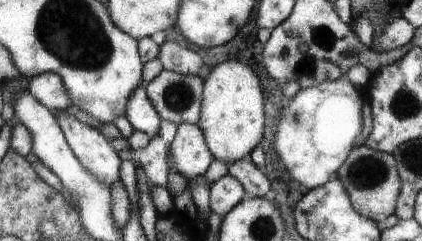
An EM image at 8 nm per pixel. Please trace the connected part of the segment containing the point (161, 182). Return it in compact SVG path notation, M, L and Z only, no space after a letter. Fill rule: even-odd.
M161 120L157 134L151 136L149 144L141 150L123 150L117 152L117 156L121 156L121 160L129 160L129 162L137 162L141 164L143 172L145 172L145 182L149 188L149 196L151 196L151 188L167 188L169 192L169 174L171 174L171 166L169 166L169 144L173 142L177 132L177 124L169 122L169 120Z

